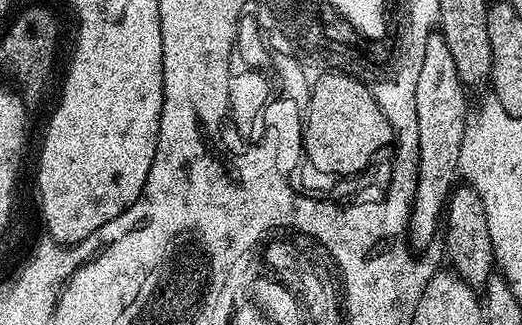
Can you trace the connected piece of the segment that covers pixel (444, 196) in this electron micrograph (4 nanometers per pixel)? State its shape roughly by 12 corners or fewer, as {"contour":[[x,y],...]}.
{"contour":[[441,33],[413,91],[419,183],[408,234],[439,233],[460,174],[468,90]]}

